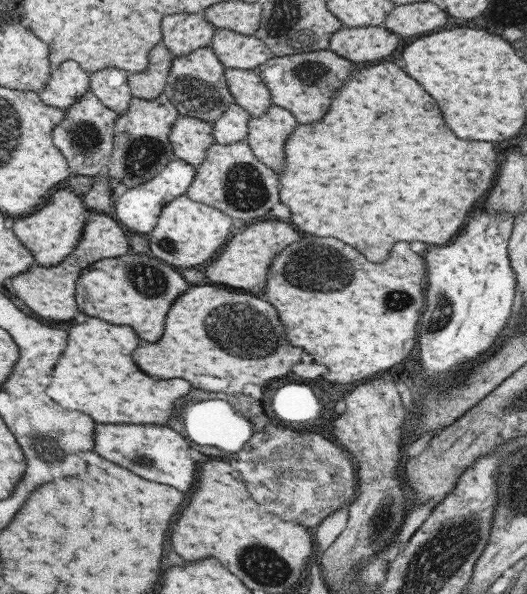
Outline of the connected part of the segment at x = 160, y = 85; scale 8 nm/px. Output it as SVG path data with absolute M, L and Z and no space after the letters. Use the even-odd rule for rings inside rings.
M154 46L148 54L148 67L128 76L133 97L149 100L162 94L173 59L173 53L166 46Z

